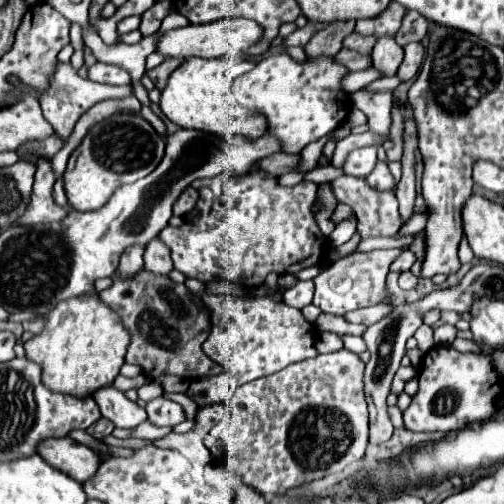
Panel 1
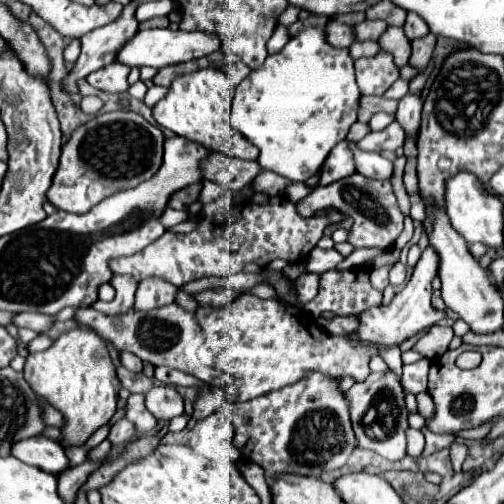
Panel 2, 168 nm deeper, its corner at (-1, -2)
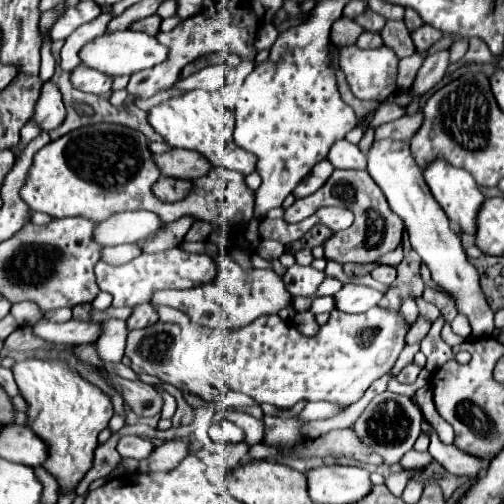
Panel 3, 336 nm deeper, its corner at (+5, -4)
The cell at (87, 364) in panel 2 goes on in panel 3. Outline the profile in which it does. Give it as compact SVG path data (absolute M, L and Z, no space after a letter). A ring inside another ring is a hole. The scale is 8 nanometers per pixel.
M59 360L17 362L13 366L13 376L21 396L27 402L27 426L49 448L43 468L57 480L59 494L75 490L93 466L93 452L97 448L99 432L109 426L113 416L109 398Z

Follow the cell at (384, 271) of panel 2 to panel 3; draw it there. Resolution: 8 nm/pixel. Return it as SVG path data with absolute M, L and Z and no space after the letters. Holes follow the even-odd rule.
M345 284L335 296L335 308L347 314L361 314L369 308L377 306L383 294L379 290L359 286L359 284Z

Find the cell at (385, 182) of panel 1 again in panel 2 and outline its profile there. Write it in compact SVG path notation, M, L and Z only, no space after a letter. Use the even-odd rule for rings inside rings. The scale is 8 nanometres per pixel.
M351 142L351 150L355 154L355 164L357 164L359 174L363 174L365 178L373 178L373 180L391 178L393 164L387 158L383 158L381 154L375 154L375 152L363 152L353 142Z

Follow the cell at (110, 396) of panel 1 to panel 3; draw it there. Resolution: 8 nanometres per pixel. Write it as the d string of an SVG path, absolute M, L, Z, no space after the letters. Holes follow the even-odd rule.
M121 436L119 444L117 444L117 452L125 458L135 458L135 460L143 460L149 458L149 454L155 450L155 444L151 444L151 440L141 438L141 436Z

